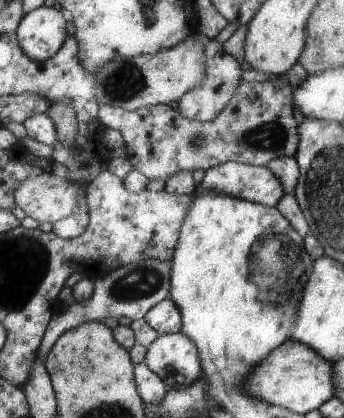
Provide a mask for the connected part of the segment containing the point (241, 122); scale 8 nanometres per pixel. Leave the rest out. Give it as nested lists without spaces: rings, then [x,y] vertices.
[[[273,76],[264,82],[243,81],[240,87],[236,90],[235,96],[232,97],[227,107],[223,109],[223,113],[218,117],[215,117],[212,121],[203,122],[198,120],[189,120],[187,117],[184,117],[184,114],[179,109],[174,110],[168,104],[158,104],[157,106],[144,107],[137,109],[135,112],[108,104],[100,104],[101,106],[99,109],[98,119],[100,119],[101,122],[108,128],[114,128],[123,133],[128,151],[126,158],[133,164],[134,169],[140,170],[140,173],[143,173],[151,180],[162,178],[165,182],[167,182],[169,177],[174,176],[176,172],[182,170],[198,171],[198,169],[203,169],[204,172],[207,172],[210,168],[214,168],[215,166],[226,162],[242,162],[243,164],[252,164],[255,166],[267,166],[270,161],[282,156],[295,157],[296,146],[298,145],[298,134],[296,133],[296,113],[294,113],[293,106],[294,92],[295,89],[290,86],[290,83],[288,83],[283,76]]]

